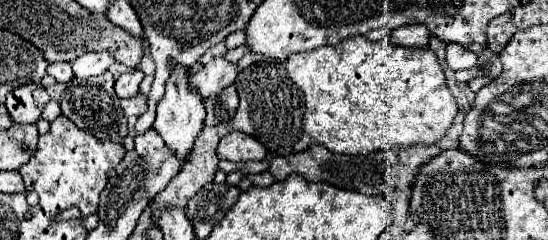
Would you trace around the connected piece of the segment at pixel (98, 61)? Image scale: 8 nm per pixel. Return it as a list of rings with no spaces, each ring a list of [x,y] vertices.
[[[88,52],[72,62],[78,78],[100,76],[102,72],[106,72],[110,68],[110,64],[114,64],[114,58],[108,52]]]

